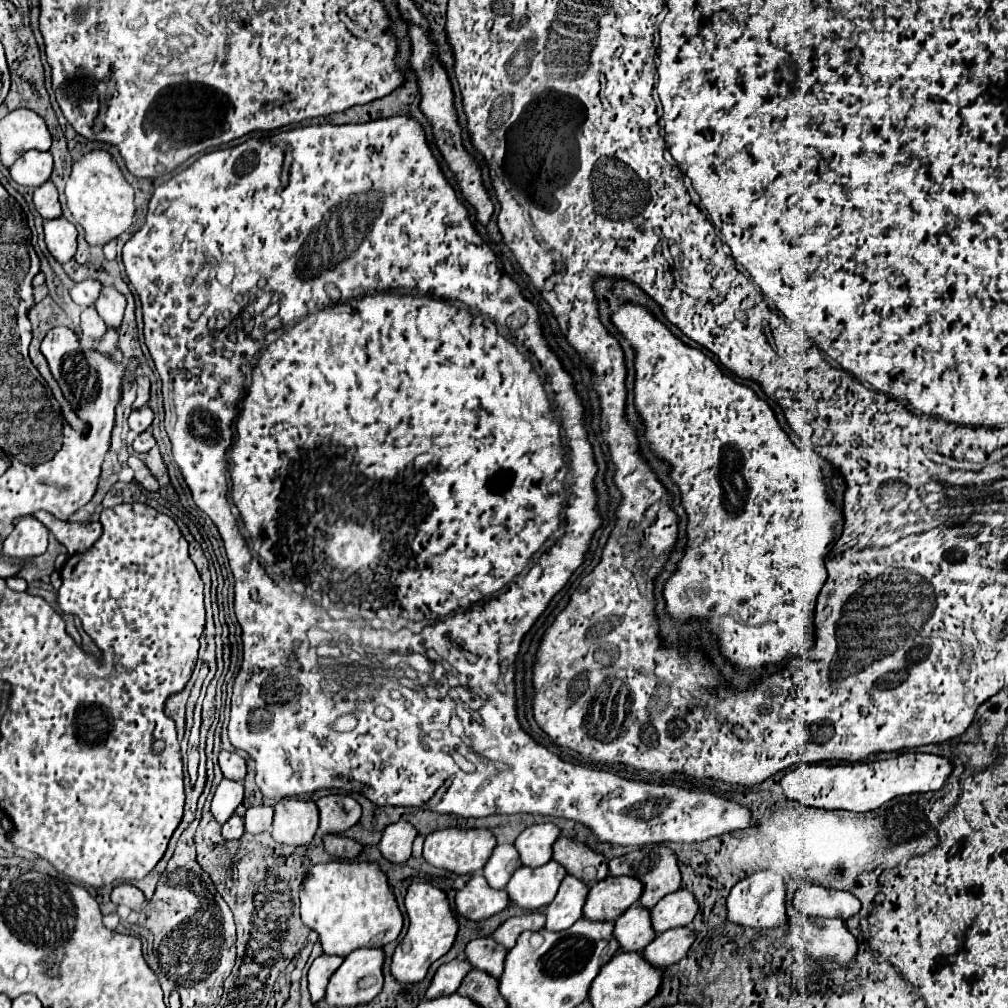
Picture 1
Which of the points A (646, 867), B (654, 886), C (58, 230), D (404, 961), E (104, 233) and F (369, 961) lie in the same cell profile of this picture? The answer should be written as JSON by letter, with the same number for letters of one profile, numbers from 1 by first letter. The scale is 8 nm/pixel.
{"A":1,"B":1,"C":2,"D":3,"E":4,"F":5}

